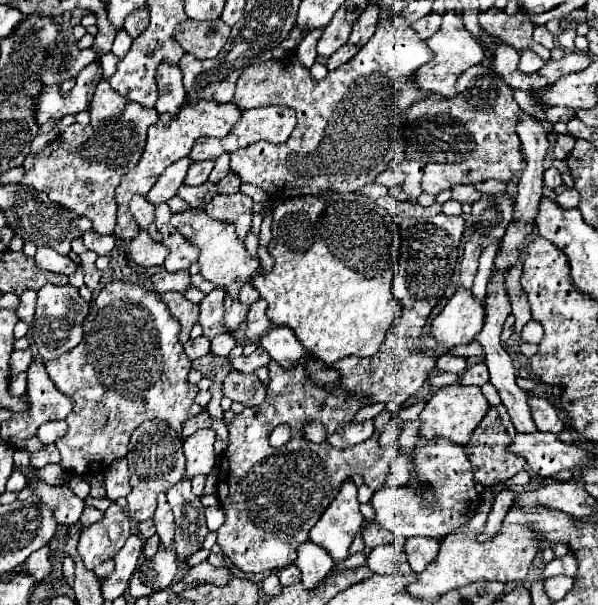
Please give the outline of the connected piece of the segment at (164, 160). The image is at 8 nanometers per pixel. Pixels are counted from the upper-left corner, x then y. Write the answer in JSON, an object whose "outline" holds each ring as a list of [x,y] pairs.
{"outline":[[[196,101],[196,103],[188,103],[184,105],[170,121],[164,121],[164,117],[148,129],[148,139],[146,139],[146,147],[144,153],[138,161],[138,167],[128,171],[118,189],[116,189],[116,203],[118,203],[118,219],[116,219],[116,231],[114,237],[118,239],[134,239],[138,235],[138,225],[130,213],[130,199],[134,195],[146,195],[152,185],[158,181],[158,177],[162,175],[162,171],[166,167],[170,167],[172,163],[176,163],[178,159],[186,157],[188,151],[192,149],[192,145],[200,139],[200,137],[224,137],[230,133],[232,125],[240,119],[242,111],[234,105],[234,103],[208,103],[208,101]]]}

